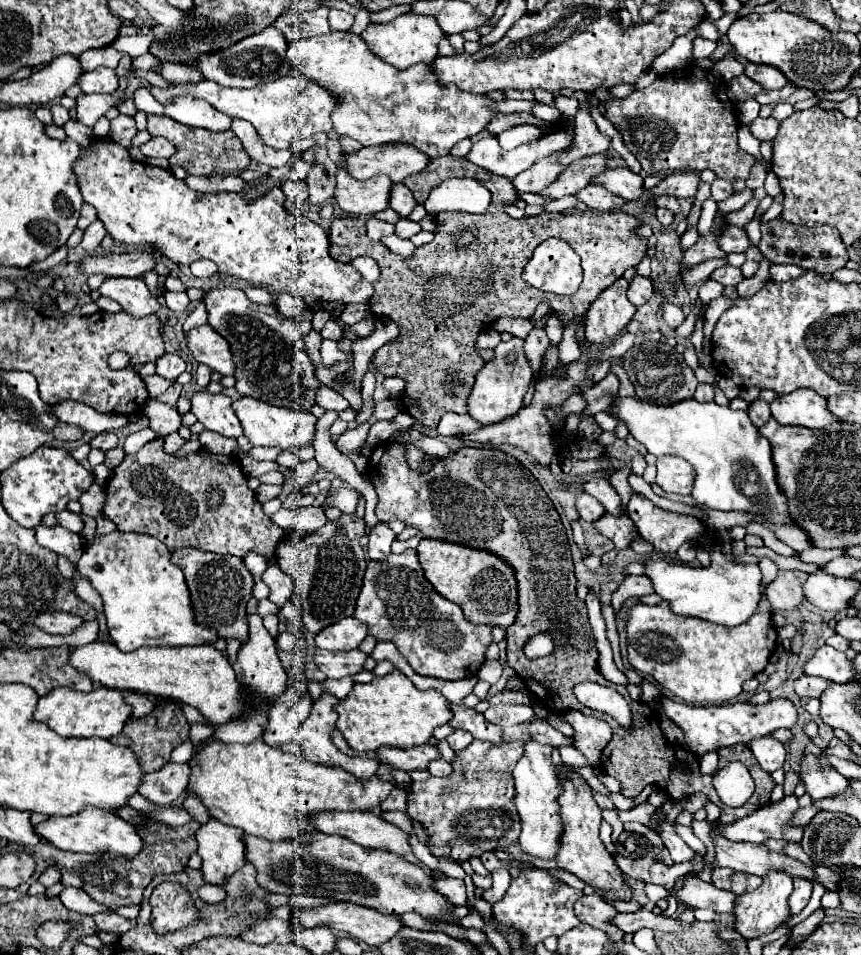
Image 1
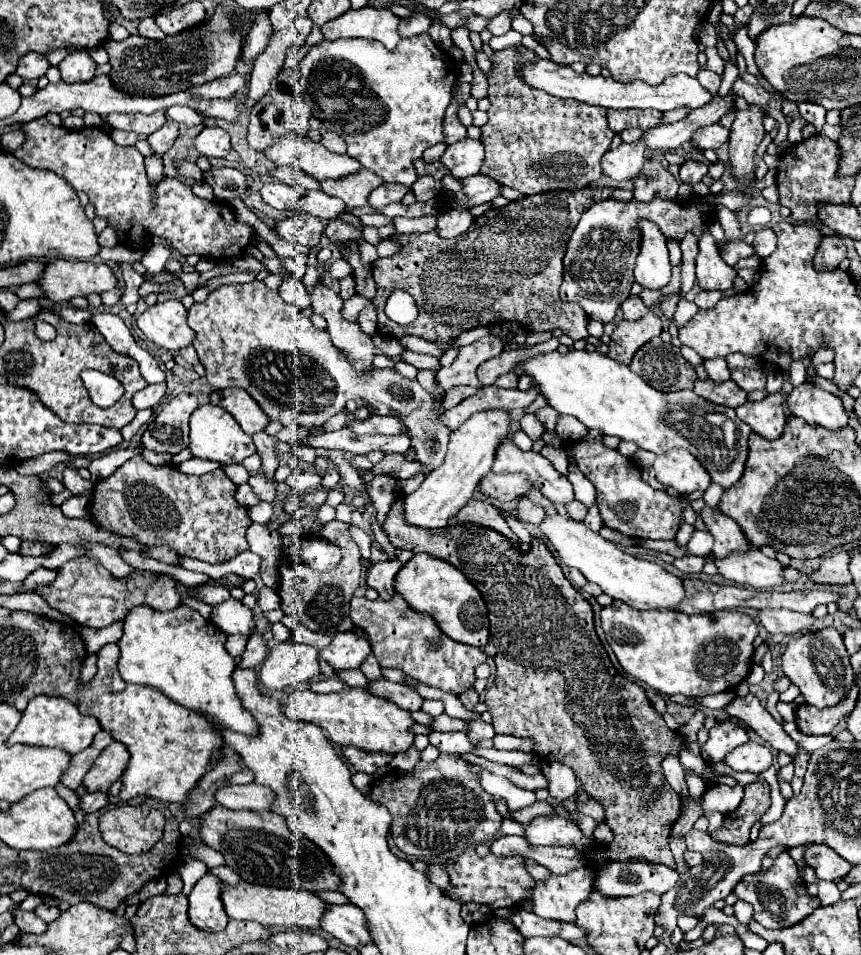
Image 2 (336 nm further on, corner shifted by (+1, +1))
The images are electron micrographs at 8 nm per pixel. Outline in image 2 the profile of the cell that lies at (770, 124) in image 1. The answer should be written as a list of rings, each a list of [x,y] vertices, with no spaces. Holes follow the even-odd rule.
[[[716,123],[716,125],[710,125],[706,129],[698,129],[694,133],[694,137],[692,137],[692,143],[706,151],[706,149],[722,147],[728,139],[730,139],[730,129],[726,129],[720,123]]]

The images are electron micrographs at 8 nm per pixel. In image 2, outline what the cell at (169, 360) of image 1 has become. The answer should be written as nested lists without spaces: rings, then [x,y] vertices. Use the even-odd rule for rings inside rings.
[[[154,383],[154,385],[148,385],[144,387],[140,393],[136,393],[132,397],[132,403],[136,409],[146,409],[146,407],[156,407],[162,397],[166,395],[166,383]]]

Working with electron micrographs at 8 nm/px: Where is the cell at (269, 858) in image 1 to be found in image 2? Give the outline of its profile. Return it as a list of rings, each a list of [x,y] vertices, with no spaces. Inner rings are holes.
[[[214,805],[198,825],[200,839],[212,849],[220,851],[226,865],[232,867],[244,881],[256,881],[256,885],[276,885],[306,891],[338,891],[340,879],[332,873],[332,863],[324,857],[324,851],[306,837],[292,833],[288,821],[278,813],[254,813],[232,811],[222,805]]]

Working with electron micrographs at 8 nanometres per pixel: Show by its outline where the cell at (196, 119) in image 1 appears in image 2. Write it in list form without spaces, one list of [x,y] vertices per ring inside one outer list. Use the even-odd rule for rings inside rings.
[[[206,125],[196,137],[194,147],[204,157],[226,157],[230,153],[230,135],[218,125]]]

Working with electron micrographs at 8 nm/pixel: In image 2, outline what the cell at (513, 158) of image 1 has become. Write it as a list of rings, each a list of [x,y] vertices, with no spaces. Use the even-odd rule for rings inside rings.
[[[462,139],[454,145],[448,145],[440,161],[450,169],[454,177],[466,179],[472,177],[474,173],[480,173],[482,159],[484,159],[484,145],[474,139]]]

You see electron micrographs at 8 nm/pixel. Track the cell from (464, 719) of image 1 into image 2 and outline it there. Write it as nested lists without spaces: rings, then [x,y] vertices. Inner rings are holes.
[[[388,679],[370,681],[368,689],[370,689],[370,693],[374,693],[378,697],[384,697],[384,699],[388,699],[388,701],[392,701],[398,707],[408,709],[408,711],[420,711],[422,709],[422,703],[424,703],[424,697],[420,697],[416,693],[416,689],[412,689],[408,685],[392,683]]]

